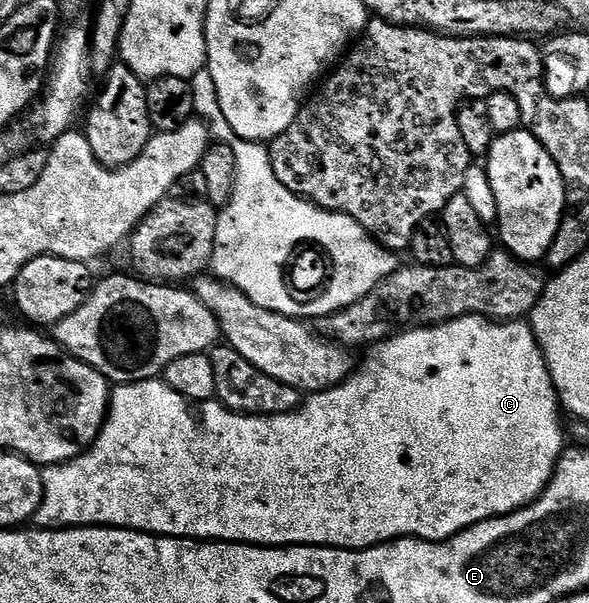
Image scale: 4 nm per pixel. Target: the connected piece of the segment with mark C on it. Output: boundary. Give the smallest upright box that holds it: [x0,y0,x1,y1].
[34,316,564,549]

